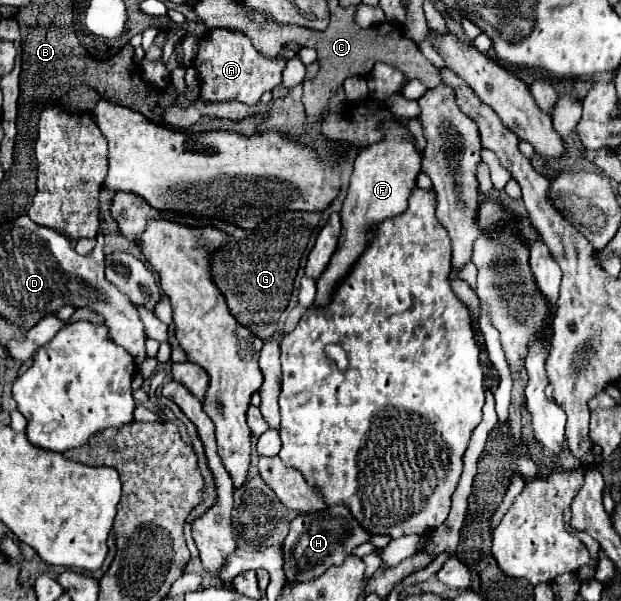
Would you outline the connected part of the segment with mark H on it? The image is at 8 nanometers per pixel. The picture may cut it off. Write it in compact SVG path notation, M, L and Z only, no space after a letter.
M343 505L327 507L315 515L297 515L291 521L287 539L283 541L287 581L309 581L323 575L329 567L341 565L345 557L365 541L371 541L371 533L363 531L351 511L347 511L347 507Z

